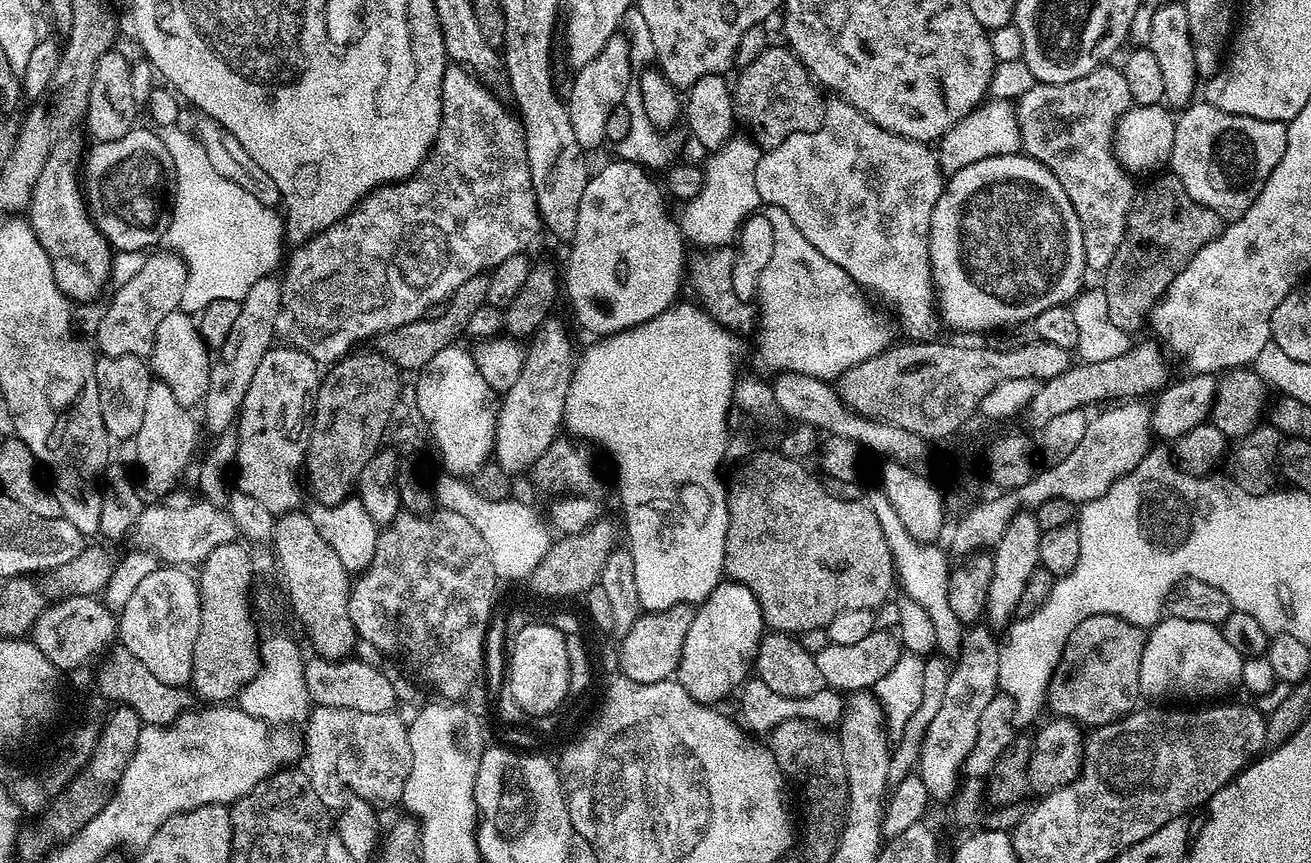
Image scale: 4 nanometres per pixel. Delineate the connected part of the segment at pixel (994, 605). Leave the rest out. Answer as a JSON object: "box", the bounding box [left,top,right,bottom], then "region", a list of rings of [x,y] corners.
{"box":[984,510,1041,630],"region":[[[1021,510],[1008,523],[1008,529],[1002,534],[1000,541],[994,545],[994,551],[991,553],[990,590],[988,591],[988,601],[984,607],[987,623],[993,629],[998,630],[1000,627],[1003,629],[1016,616],[1018,600],[1021,598],[1024,588],[1026,588],[1027,579],[1030,578],[1033,570],[1040,563],[1040,535],[1041,530],[1035,515],[1031,511]]]}

